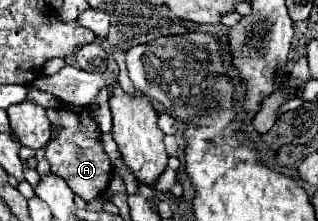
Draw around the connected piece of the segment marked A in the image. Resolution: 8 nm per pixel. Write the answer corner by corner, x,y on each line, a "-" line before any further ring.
61,100
55,108
47,108
47,116
53,126
53,138
45,148
45,158
51,164
51,172
61,176
69,184
69,188
87,202
105,194
105,190
109,188
109,180
113,176
109,154
103,150
99,124
95,122
91,112
93,110
89,106
75,108
63,104

